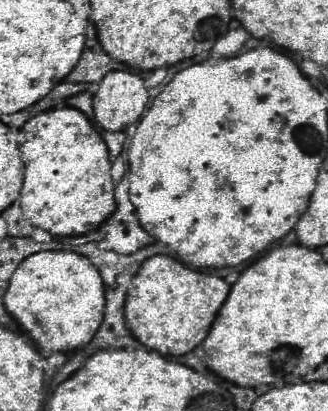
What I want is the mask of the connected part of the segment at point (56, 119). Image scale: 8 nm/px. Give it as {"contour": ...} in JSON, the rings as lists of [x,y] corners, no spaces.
{"contour":[[[69,106],[39,112],[23,126],[21,152],[25,160],[25,184],[17,204],[33,226],[57,236],[83,234],[115,210],[109,150],[83,112]]]}

